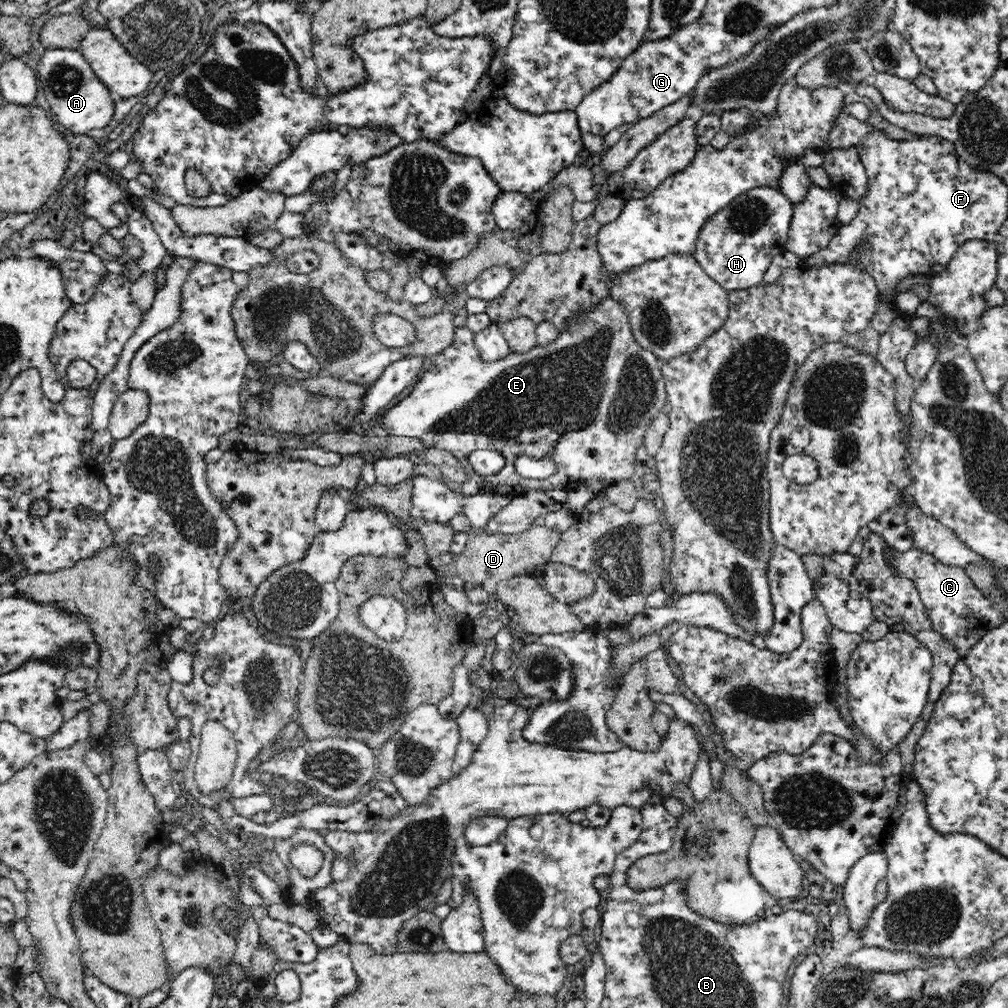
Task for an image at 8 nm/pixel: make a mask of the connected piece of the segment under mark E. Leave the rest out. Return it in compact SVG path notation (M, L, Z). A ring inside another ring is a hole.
M612 297L605 298L600 302L590 314L586 314L580 320L570 322L570 328L559 329L559 337L556 341L549 345L536 345L531 351L524 352L524 354L517 354L516 352L508 354L503 360L496 362L482 362L478 357L478 352L473 346L473 338L475 334L466 327L458 327L456 329L456 338L452 341L450 346L447 346L441 353L435 356L432 366L426 370L419 381L413 386L412 393L399 401L396 406L384 412L382 427L386 429L390 437L406 437L416 438L422 441L423 446L439 448L440 450L447 450L452 453L460 464L466 469L468 473L468 482L461 484L459 492L464 496L474 496L474 494L496 493L504 497L514 498L523 495L529 490L568 490L571 487L581 486L586 480L606 480L607 482L615 482L618 479L630 479L636 474L636 464L641 463L639 459L639 451L643 449L643 440L645 433L649 430L652 420L658 416L658 412L662 412L664 404L666 403L666 386L665 378L661 373L661 366L664 364L661 359L658 359L649 350L643 349L641 344L636 342L632 329L628 322L628 317L625 316L624 308L621 308L619 302L612 300ZM486 449L492 452L498 452L505 458L505 465L500 472L493 475L483 476L478 475L468 460L468 456L472 450ZM518 456L532 457L534 459L549 458L553 464L556 464L556 470L552 476L549 476L542 481L535 479L526 479L520 476L515 469L515 460Z

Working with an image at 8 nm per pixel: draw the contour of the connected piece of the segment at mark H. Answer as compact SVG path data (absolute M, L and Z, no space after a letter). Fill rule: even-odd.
M765 186L748 190L705 219L692 255L704 272L725 291L763 284L762 278L772 258L786 251L793 212L794 204L779 189Z

